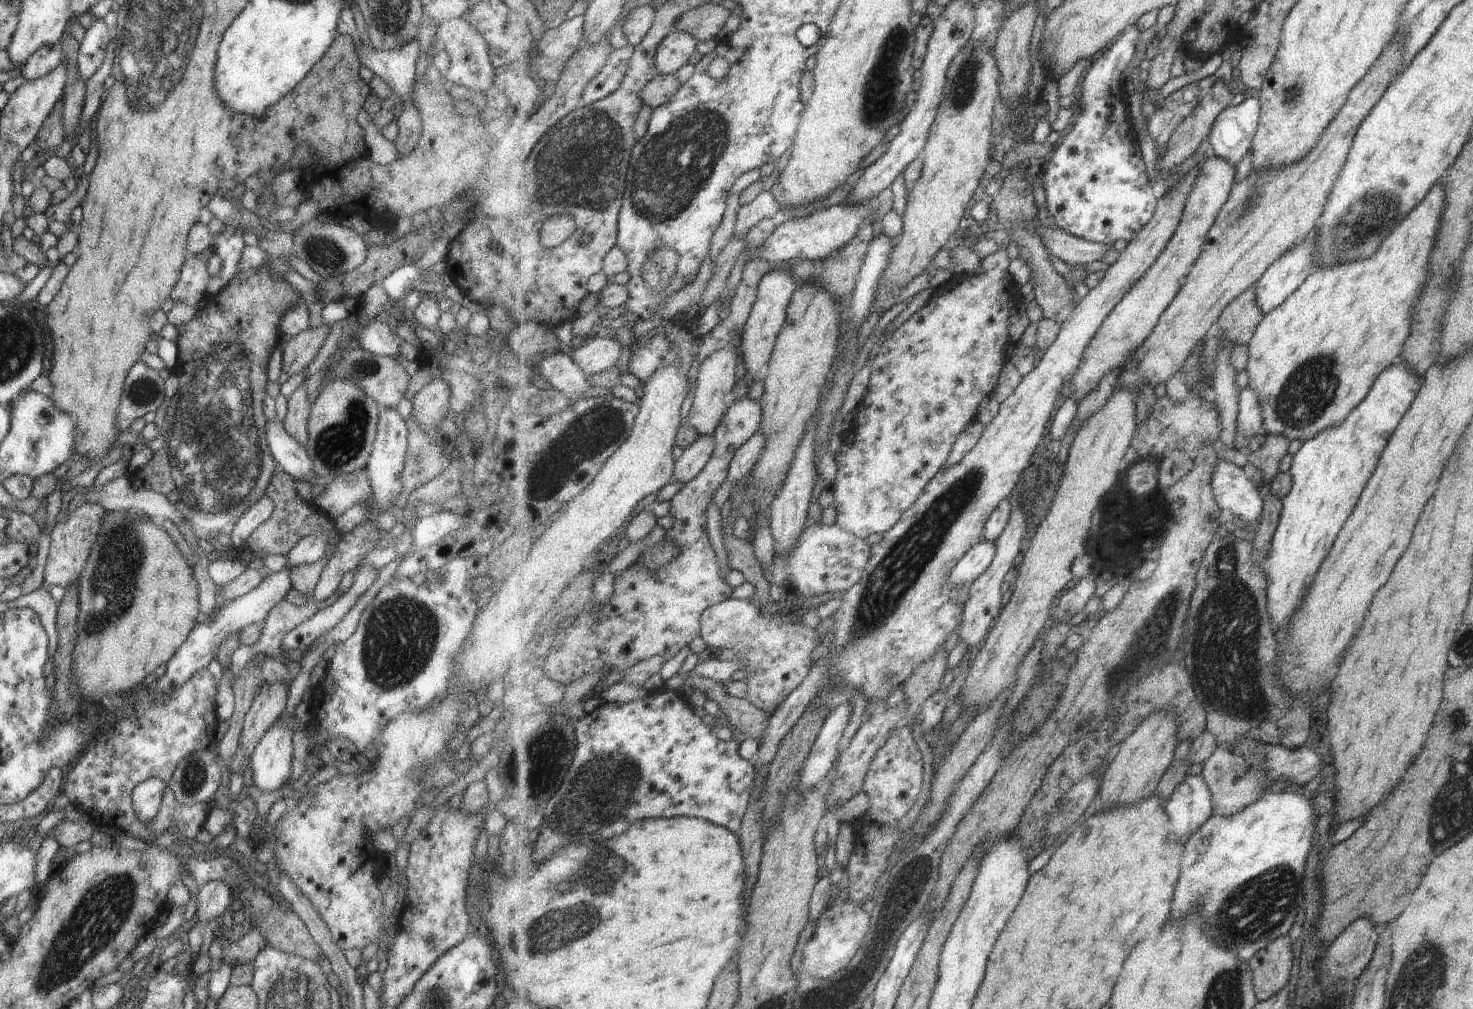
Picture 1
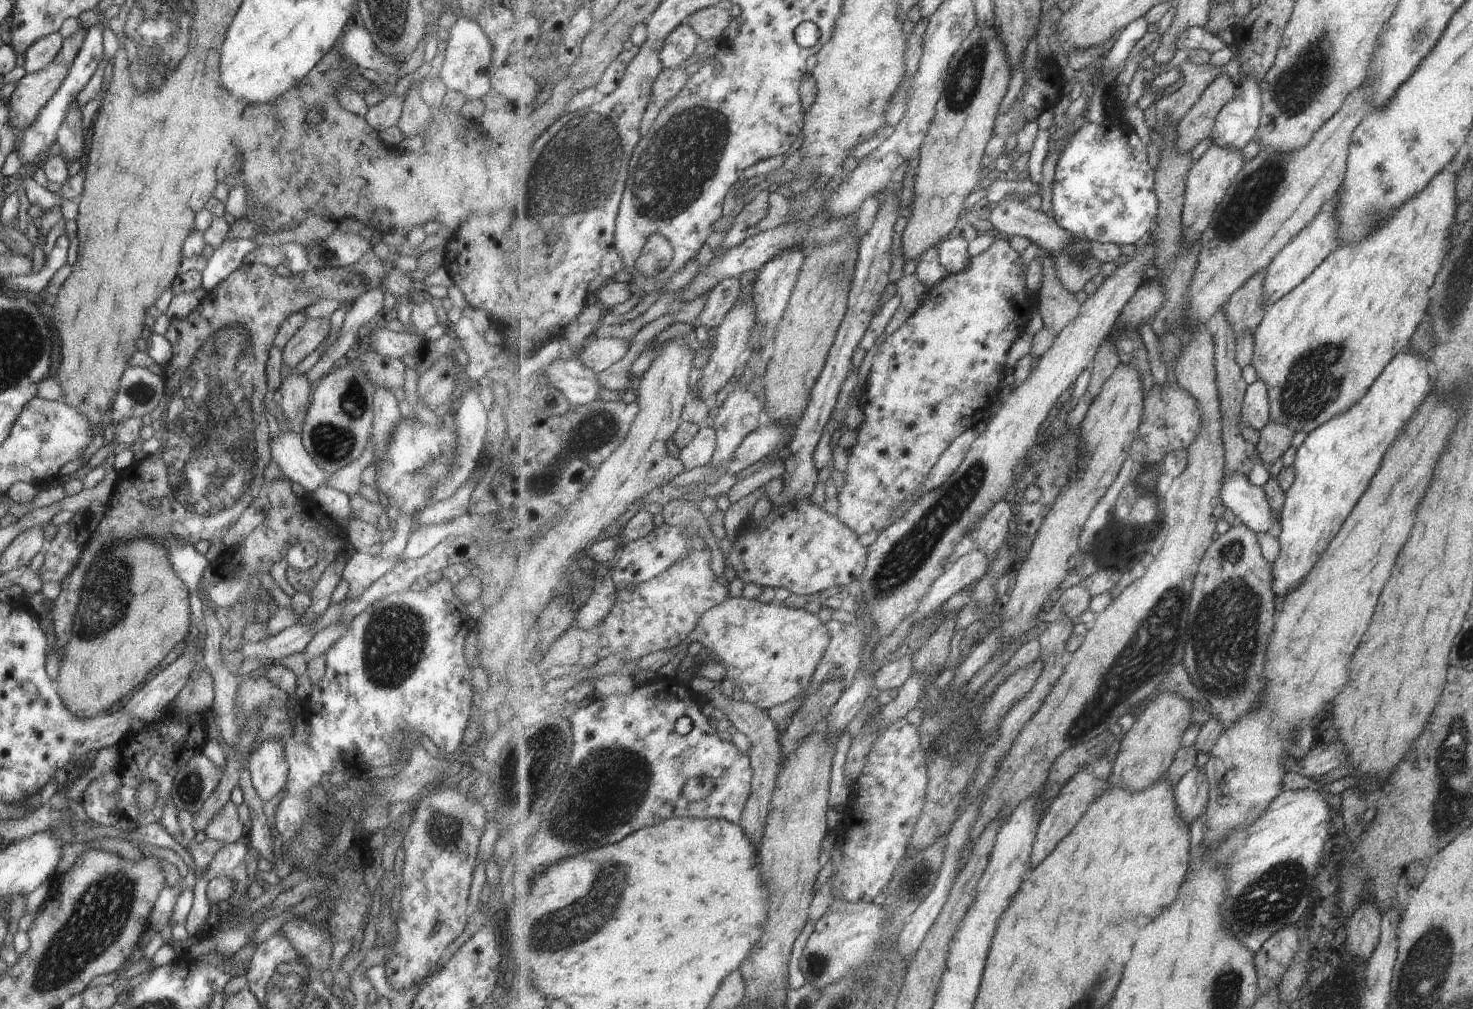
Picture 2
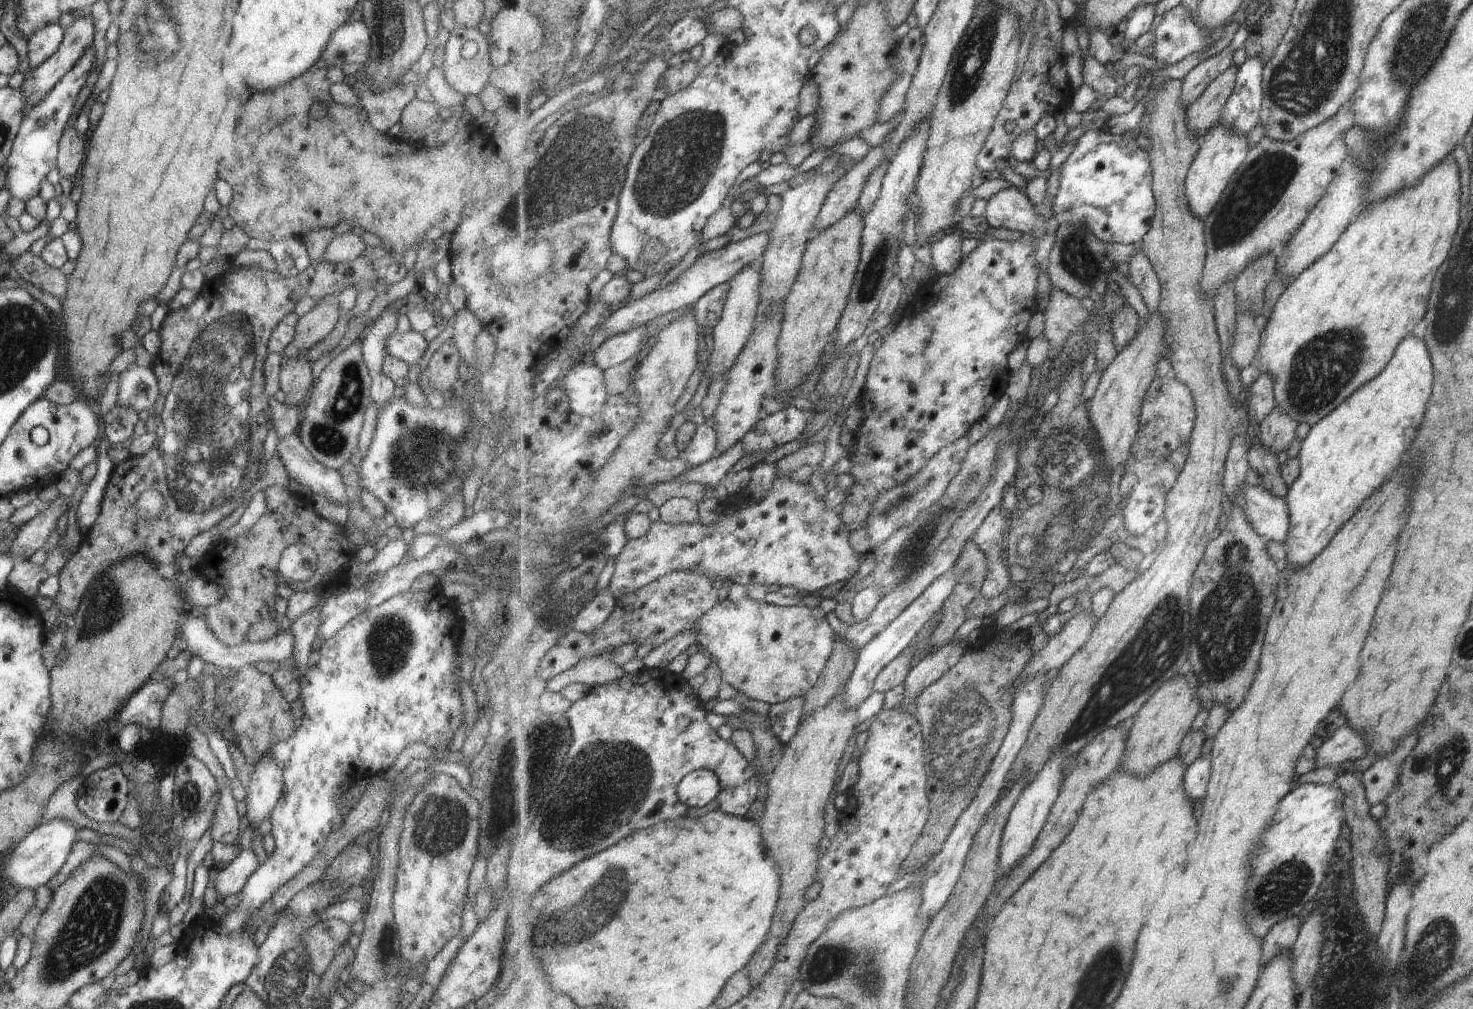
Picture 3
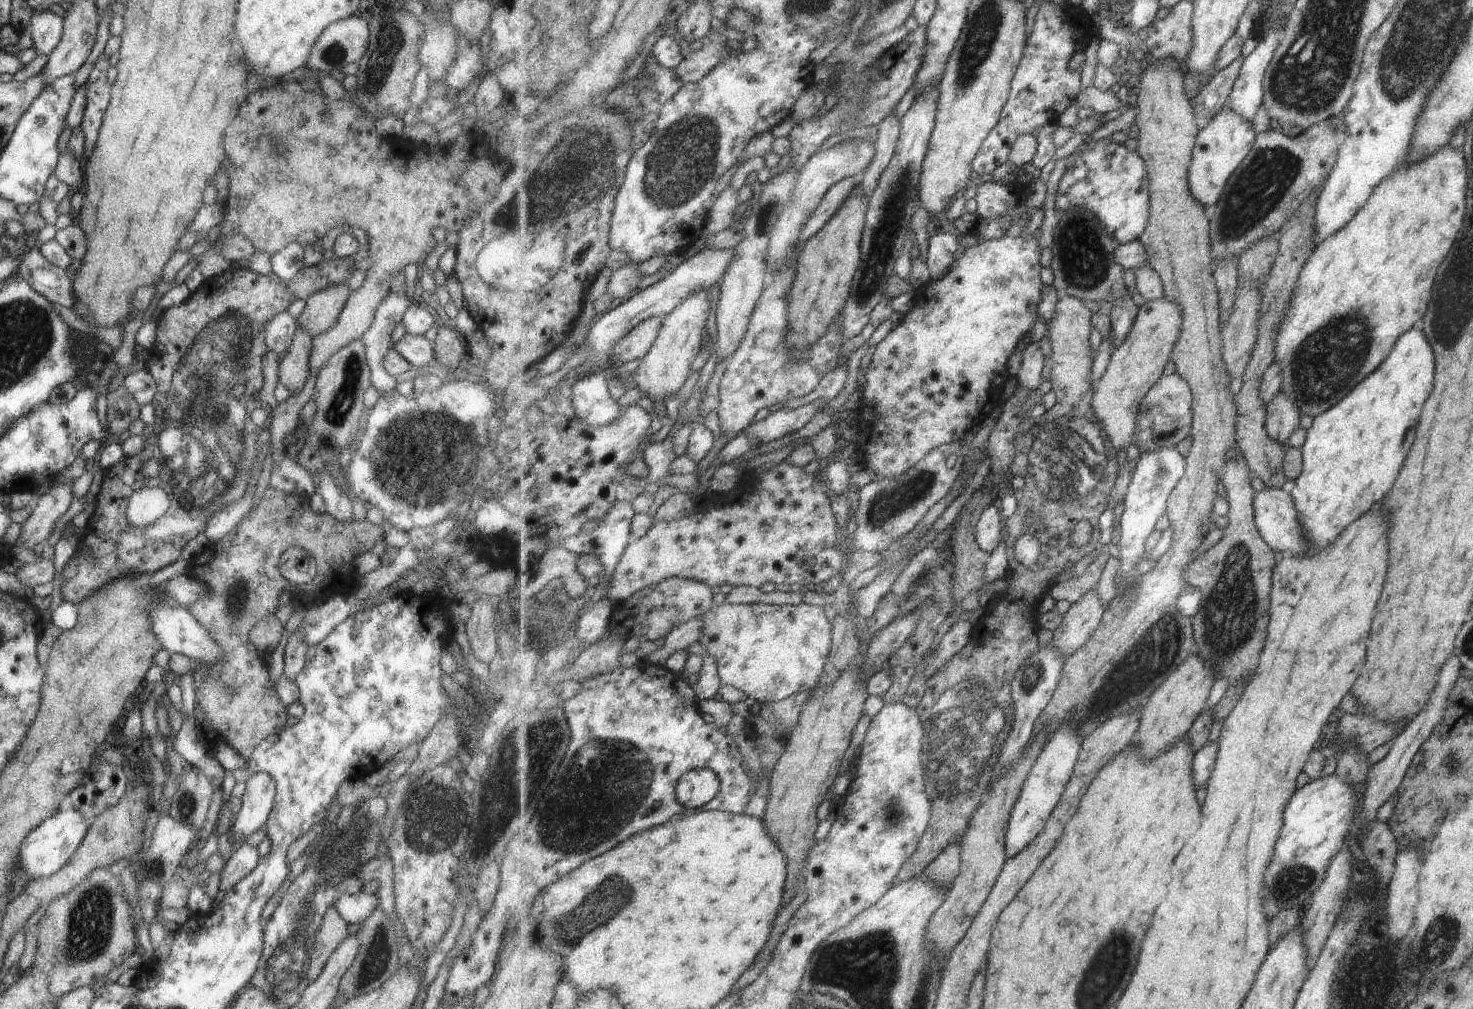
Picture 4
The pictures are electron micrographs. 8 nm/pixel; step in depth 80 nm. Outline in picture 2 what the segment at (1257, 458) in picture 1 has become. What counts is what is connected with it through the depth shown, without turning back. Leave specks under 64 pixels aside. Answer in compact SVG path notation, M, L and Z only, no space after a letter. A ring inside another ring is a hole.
M1273 420L1260 432L1260 441L1254 447L1258 458L1265 463L1265 467L1277 464L1283 458L1283 454L1291 448L1293 444L1293 429L1285 425L1278 425Z

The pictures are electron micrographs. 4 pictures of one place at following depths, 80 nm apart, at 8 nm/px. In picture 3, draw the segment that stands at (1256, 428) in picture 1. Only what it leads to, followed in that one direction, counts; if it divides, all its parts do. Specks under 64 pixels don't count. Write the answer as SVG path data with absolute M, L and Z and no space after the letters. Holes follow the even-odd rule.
M1262 373L1261 378L1251 385L1246 408L1253 423L1260 425L1277 408L1275 385L1274 377L1269 373Z

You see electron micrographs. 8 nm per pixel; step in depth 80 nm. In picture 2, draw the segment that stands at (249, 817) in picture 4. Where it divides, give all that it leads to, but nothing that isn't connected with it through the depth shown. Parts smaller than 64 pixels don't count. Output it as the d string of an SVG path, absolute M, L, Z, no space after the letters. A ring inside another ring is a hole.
M267 739L260 742L248 758L251 784L263 804L286 783L288 762L284 757L284 744L281 739Z

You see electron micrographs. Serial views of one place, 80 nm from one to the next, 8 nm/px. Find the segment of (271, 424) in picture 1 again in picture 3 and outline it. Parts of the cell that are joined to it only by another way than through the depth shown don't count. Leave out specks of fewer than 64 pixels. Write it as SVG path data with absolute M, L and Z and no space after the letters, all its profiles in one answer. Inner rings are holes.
M297 431L280 438L275 450L290 479L307 486L312 494L324 496L332 503L351 504L351 499L345 495L339 473L319 464L302 445Z

